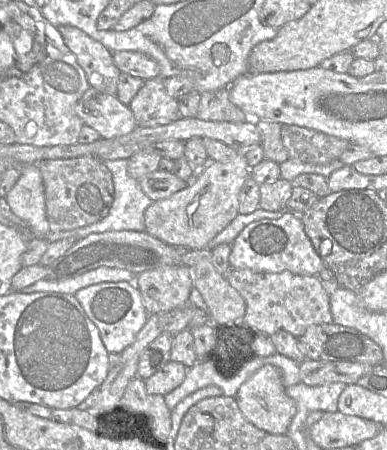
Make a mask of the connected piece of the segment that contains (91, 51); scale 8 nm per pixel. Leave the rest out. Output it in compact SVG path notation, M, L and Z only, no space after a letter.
M63 25L57 29L85 71L90 87L116 96L121 71L114 63L113 52L76 27Z

